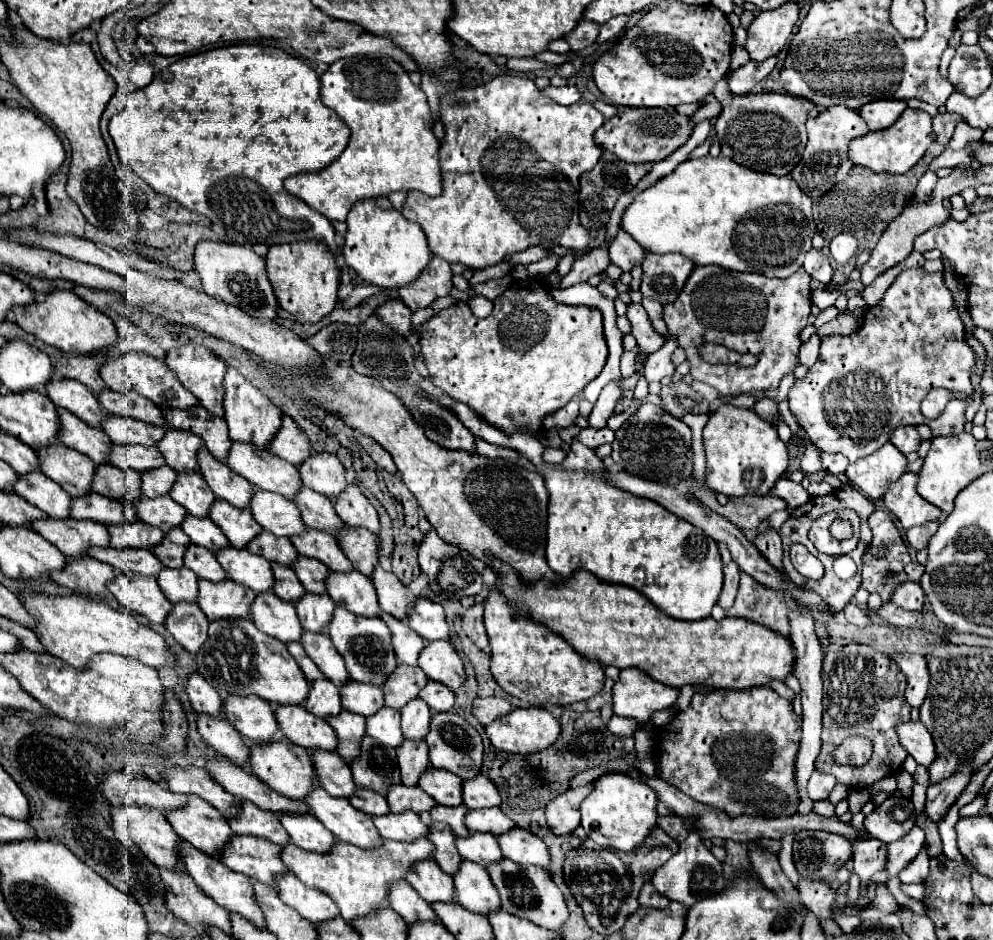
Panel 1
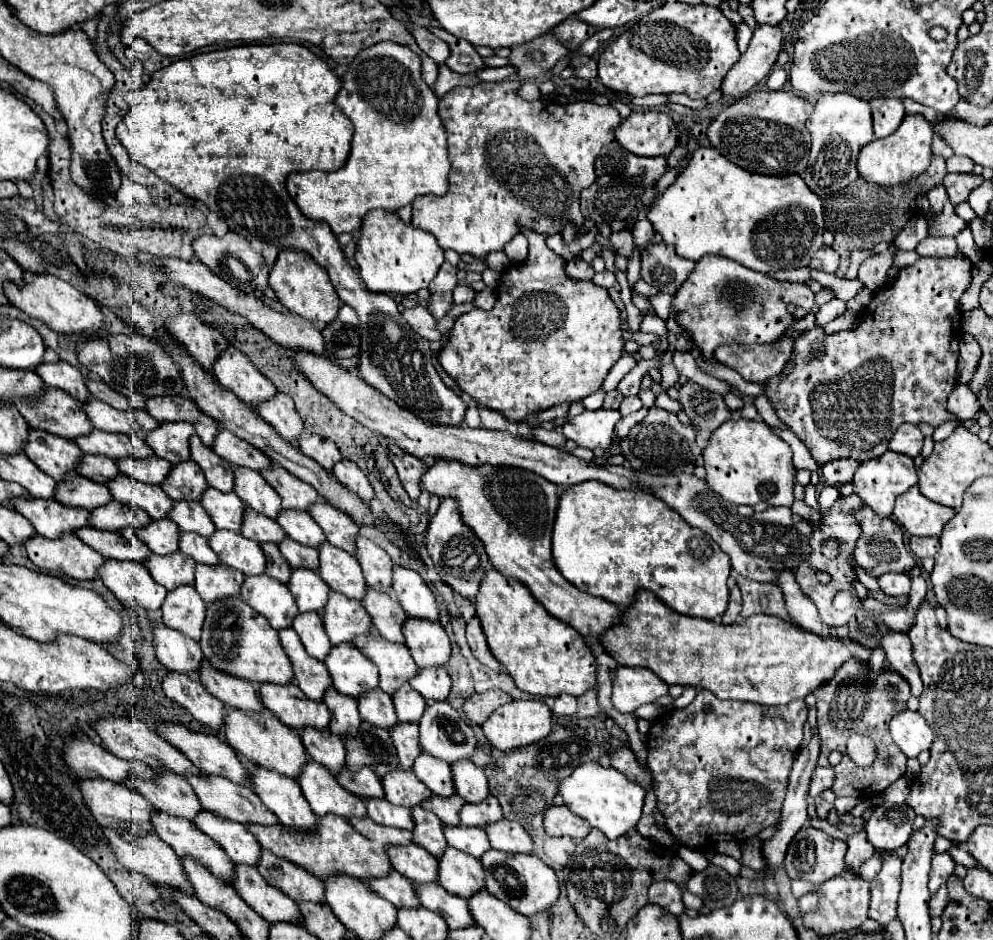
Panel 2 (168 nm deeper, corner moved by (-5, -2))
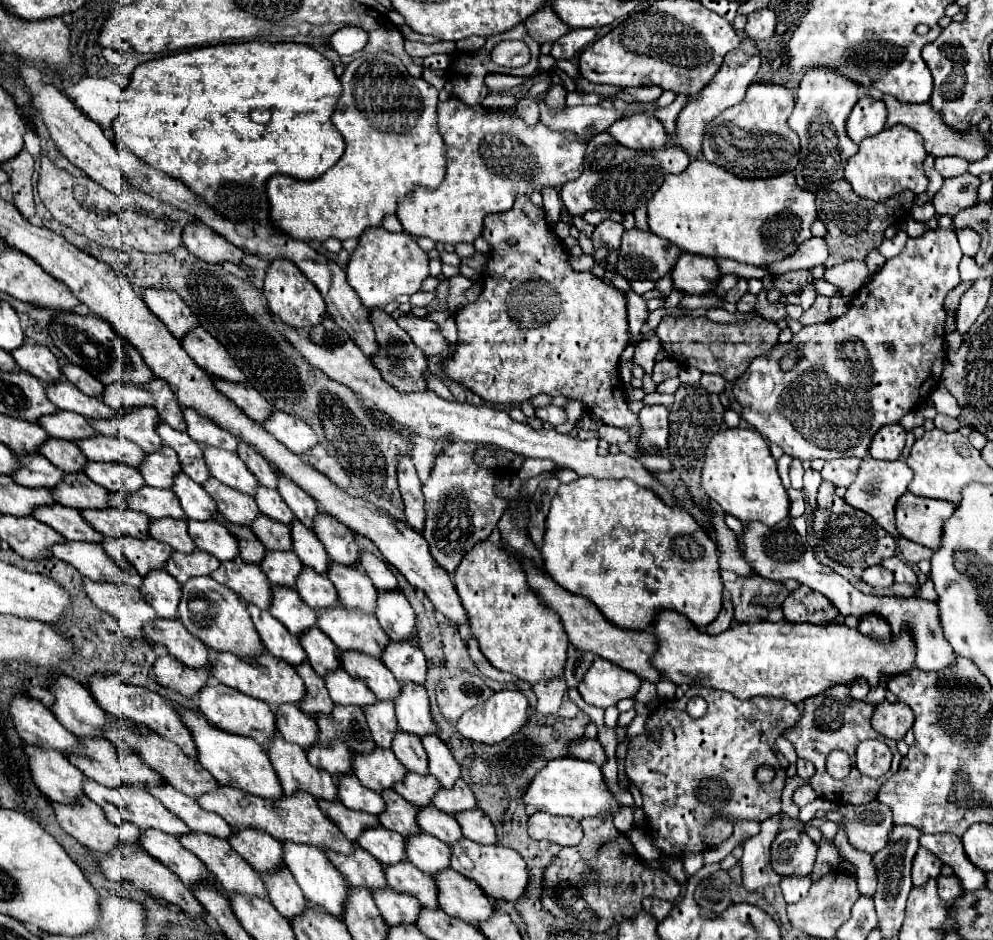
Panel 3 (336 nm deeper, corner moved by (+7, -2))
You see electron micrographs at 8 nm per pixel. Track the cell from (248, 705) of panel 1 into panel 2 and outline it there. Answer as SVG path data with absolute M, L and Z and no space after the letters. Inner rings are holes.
M201 668L199 680L213 696L217 696L229 708L237 708L243 712L261 712L263 708L261 698L257 696L257 688L255 688L259 684L233 678L229 674L221 674L213 668Z

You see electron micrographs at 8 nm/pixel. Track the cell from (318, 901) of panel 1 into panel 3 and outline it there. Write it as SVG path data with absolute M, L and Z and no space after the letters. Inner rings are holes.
M233 828L231 848L259 874L275 872L283 866L283 846L273 836L253 828Z

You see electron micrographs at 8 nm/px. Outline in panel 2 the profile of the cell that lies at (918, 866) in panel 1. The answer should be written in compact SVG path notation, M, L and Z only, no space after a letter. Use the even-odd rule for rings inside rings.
M933 854L931 870L929 870L929 890L937 892L937 888L941 884L945 884L945 880L953 872L953 868L955 868L955 862L951 860L949 854Z

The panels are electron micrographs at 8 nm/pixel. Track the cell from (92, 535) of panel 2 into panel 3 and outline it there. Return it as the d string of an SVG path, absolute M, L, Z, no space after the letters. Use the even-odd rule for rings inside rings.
M53 504L49 508L37 508L33 518L41 520L43 524L57 530L67 540L85 540L85 542L101 542L103 536L93 530L77 510L65 508L63 504Z

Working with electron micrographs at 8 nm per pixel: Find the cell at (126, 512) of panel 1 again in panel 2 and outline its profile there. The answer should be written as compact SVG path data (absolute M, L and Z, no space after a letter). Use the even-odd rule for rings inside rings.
M79 474L57 484L57 502L71 506L71 508L85 508L91 512L99 506L109 504L111 500L113 500L113 496L107 490L107 486L85 480Z

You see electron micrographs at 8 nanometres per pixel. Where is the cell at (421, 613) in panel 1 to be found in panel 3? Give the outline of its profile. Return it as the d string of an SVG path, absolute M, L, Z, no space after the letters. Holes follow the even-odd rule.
M361 550L359 564L361 564L361 568L365 570L365 574L373 580L375 588L379 588L379 590L397 588L395 574L391 572L391 566L389 566L385 560L377 558L375 554L371 554L371 552L367 552L367 550Z

